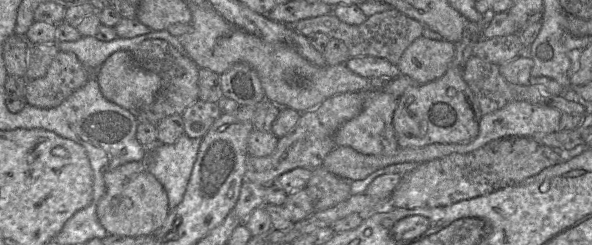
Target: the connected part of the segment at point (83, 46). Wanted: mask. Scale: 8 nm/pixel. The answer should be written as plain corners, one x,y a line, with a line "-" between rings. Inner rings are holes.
167,30
150,31
148,34
133,38
116,37
107,42
100,41
95,36
81,36
77,41
56,43
60,51
74,53
82,64
97,70
114,52
133,52
140,43
149,39
163,39
175,46
182,54
186,54
179,38
171,35

